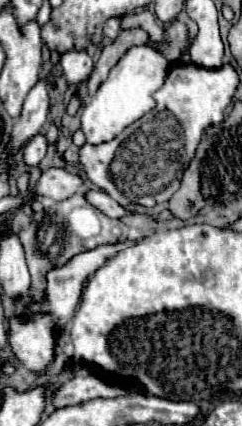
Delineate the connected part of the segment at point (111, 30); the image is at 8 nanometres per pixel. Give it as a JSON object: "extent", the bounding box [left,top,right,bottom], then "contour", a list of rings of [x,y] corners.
{"extent":[104,16,122,40],"contour":[[[112,16],[112,18],[108,18],[108,22],[104,24],[104,36],[106,36],[106,38],[112,40],[114,36],[118,36],[118,32],[122,30],[122,28],[120,28],[120,22],[122,22],[120,18],[122,18],[122,16]]]}

